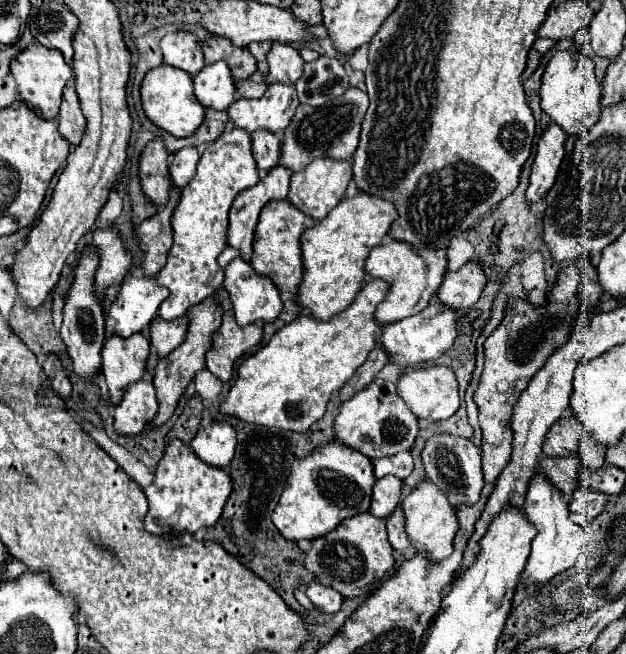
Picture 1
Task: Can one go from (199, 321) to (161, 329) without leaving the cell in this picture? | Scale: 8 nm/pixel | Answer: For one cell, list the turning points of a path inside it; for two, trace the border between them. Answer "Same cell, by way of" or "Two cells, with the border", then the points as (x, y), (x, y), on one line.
Two cells, with the border (159, 358), (169, 355), (186, 340), (190, 326), (190, 318), (187, 314)

